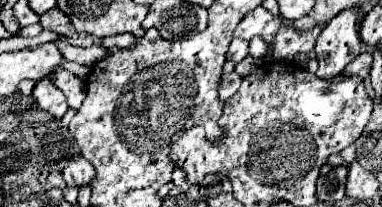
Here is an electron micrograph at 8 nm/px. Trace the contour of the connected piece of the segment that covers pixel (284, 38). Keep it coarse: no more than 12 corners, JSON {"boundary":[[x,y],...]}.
{"boundary":[[281,26],[273,58],[291,62],[295,52],[311,52],[323,26],[295,32]]}

